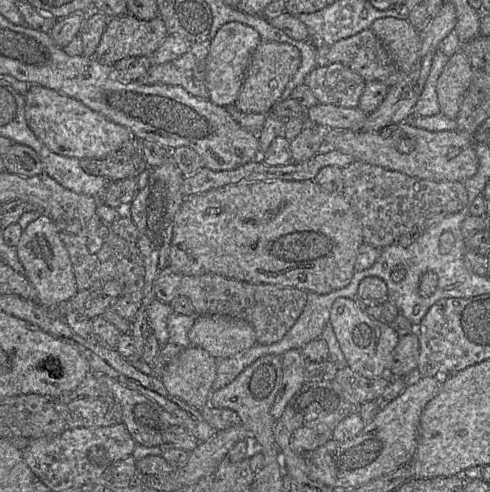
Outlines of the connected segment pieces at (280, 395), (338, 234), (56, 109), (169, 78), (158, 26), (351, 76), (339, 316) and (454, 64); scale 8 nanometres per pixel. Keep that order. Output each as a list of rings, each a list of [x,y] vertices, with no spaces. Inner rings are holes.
[[[292,349],[282,355],[282,380],[274,403],[271,415],[278,420],[295,393],[307,380],[304,369],[303,356],[300,349]]]
[[[314,180],[304,181],[242,181],[228,184],[195,195],[185,197],[174,217],[173,235],[169,249],[168,265],[172,270],[184,275],[215,273],[227,278],[246,281],[252,284],[273,284],[294,287],[317,294],[328,294],[346,287],[355,271],[355,261],[359,247],[364,243],[363,231],[359,219],[341,193],[329,193]]]
[[[29,84],[25,95],[25,119],[36,137],[51,151],[79,159],[103,158],[134,138],[129,128],[75,98],[39,84]]]
[[[211,40],[192,43],[182,56],[165,64],[154,64],[137,81],[144,84],[179,85],[200,99],[209,99],[206,84],[206,59]]]
[[[131,14],[109,18],[94,57],[105,65],[114,65],[131,56],[152,56],[169,35],[160,16],[141,20]]]
[[[341,63],[315,67],[305,78],[319,104],[357,107],[365,89],[365,80]]]
[[[340,297],[335,300],[330,313],[330,323],[346,360],[346,366],[366,378],[388,375],[389,361],[400,336],[382,320],[375,320],[364,313],[355,299]]]
[[[463,52],[450,57],[436,84],[440,112],[446,117],[456,120],[472,76],[473,68]]]

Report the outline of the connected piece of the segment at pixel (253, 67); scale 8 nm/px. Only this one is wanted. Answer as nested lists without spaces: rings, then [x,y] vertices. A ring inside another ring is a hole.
[[[261,41],[251,55],[234,106],[244,113],[269,114],[300,65],[301,53],[295,46],[276,41]]]

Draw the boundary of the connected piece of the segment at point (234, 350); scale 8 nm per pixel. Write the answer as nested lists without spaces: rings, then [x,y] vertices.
[[[196,315],[188,338],[191,346],[206,350],[216,359],[233,356],[257,343],[249,322],[227,315]]]

